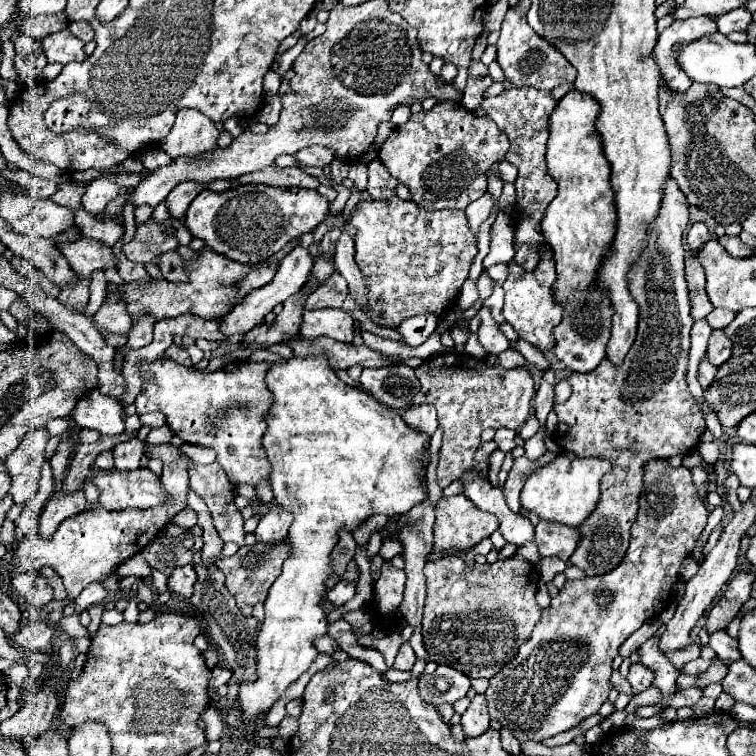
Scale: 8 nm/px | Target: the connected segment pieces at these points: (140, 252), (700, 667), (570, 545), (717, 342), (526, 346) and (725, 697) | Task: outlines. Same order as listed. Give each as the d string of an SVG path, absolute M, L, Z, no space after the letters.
M147 221L143 225L137 225L135 239L123 245L123 253L139 263L153 263L157 255L165 251L175 251L179 247L177 239L167 235L163 229L163 223Z
M699 657L699 659L691 661L689 665L685 665L685 667L683 667L683 673L689 673L689 675L701 675L701 673L705 673L705 671L709 669L709 665L711 665L713 661L715 661L715 659L709 659L709 661L707 661L707 659L701 659L701 657Z
M539 521L535 525L535 539L541 557L555 555L563 561L571 557L577 543L581 541L581 531L577 527L565 527L549 521Z
M715 329L709 337L709 347L707 347L709 361L719 367L721 363L725 363L731 357L731 349L733 349L731 339L721 329Z
M519 338L515 343L510 342L510 348L520 352L527 362L535 365L543 373L550 368L550 363L544 355L533 345Z
M722 692L716 700L714 709L717 712L721 711L722 713L729 713L735 702L736 701L733 697L725 692Z

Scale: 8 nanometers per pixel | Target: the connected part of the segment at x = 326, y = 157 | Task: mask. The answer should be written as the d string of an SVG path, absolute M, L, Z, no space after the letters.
M313 145L295 153L295 159L301 167L325 167L335 159L335 153L329 147Z

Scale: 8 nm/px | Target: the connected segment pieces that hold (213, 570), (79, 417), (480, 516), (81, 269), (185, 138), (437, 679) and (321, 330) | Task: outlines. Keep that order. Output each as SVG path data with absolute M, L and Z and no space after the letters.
M193 563L193 569L197 573L197 583L195 583L195 591L193 591L191 603L195 605L195 609L199 609L203 613L205 623L209 627L209 633L211 633L213 641L223 649L227 665L233 671L231 679L237 681L237 683L251 681L255 677L255 635L257 635L257 621L253 617L245 617L237 609L233 595L229 595L227 587L225 587L225 575L221 573L219 567Z
M91 391L87 397L79 399L75 405L71 419L79 427L97 429L101 435L121 435L125 431L125 423L121 417L121 405L117 399L103 395L101 391Z
M465 495L441 497L435 505L435 517L433 551L469 549L497 529L497 519L487 511L477 511Z
M77 235L75 241L65 241L65 243L59 241L57 249L65 255L65 259L69 259L69 265L73 265L73 271L77 271L77 275L83 275L85 279L91 279L91 273L95 269L103 271L107 267L117 265L117 259L111 247L85 235Z
M181 109L173 129L165 137L165 153L175 157L205 157L217 149L219 131L213 121L209 121L197 109Z
M439 665L435 673L419 677L419 693L427 703L441 705L441 703L455 703L457 699L465 697L471 687L471 679L465 673Z
M333 307L305 311L303 323L301 323L301 335L305 339L315 339L315 337L325 335L335 341L351 343L353 341L353 319L349 317L347 311L333 309Z

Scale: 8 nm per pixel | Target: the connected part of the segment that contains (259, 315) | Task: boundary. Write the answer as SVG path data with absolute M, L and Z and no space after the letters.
M295 247L289 255L283 257L283 261L279 263L279 269L277 269L277 273L275 273L275 277L273 277L271 283L267 283L267 285L263 285L259 289L253 289L245 297L245 303L239 303L237 307L233 307L231 313L225 315L219 321L219 331L225 337L231 337L231 335L243 335L243 333L251 331L253 327L261 325L263 319L265 319L265 315L271 313L277 303L283 303L287 297L295 295L303 287L303 283L307 281L307 275L311 273L311 267L313 267L313 257L309 255L309 251L303 249L303 247Z

